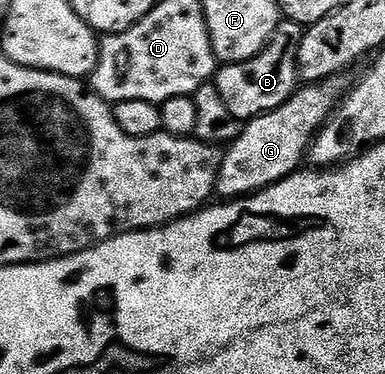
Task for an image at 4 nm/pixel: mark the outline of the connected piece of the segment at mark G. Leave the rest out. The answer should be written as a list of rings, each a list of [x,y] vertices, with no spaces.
[[[347,76],[329,77],[319,83],[308,83],[297,88],[296,94],[282,107],[255,117],[241,128],[238,139],[225,148],[216,180],[216,193],[224,199],[247,197],[260,189],[278,183],[301,168],[312,140],[336,112],[343,96],[350,88]]]

